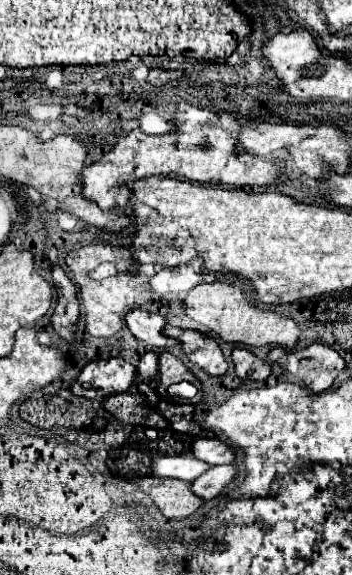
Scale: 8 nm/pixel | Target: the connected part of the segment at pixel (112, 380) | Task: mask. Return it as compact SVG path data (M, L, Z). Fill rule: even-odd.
M102 359L102 361L90 361L82 367L76 383L72 383L70 391L80 397L88 399L102 399L112 393L128 391L134 381L134 365L126 363L124 359ZM88 381L94 385L94 389L86 391L82 389L82 383Z

